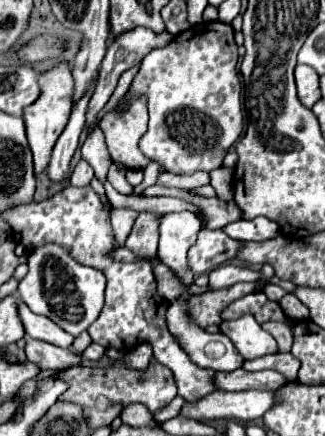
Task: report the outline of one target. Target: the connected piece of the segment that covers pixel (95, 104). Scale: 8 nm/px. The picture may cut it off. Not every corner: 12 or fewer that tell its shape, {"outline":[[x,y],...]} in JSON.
{"outline":[[135,27],[111,39],[87,111],[87,129],[113,95],[121,73],[151,49],[167,31]]}

